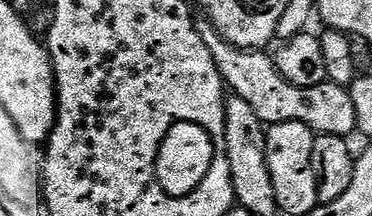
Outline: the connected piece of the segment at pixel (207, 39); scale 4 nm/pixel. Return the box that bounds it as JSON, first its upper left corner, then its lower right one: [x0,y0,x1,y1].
[197,21,355,135]

